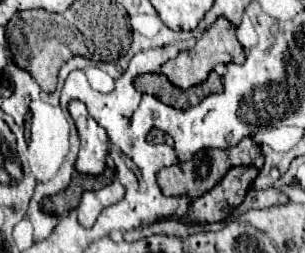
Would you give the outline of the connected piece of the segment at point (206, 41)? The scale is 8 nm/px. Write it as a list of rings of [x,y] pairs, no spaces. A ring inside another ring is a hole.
[[[217,18],[213,22],[213,26],[209,26],[203,36],[197,40],[197,44],[191,48],[191,50],[185,50],[185,52],[179,52],[177,58],[171,58],[167,60],[163,66],[161,66],[161,72],[171,80],[171,84],[187,90],[195,84],[201,84],[207,80],[209,72],[217,66],[217,64],[229,64],[229,62],[235,62],[235,64],[243,64],[245,62],[245,50],[243,46],[239,44],[237,36],[235,36],[235,26],[227,20],[227,18]]]

